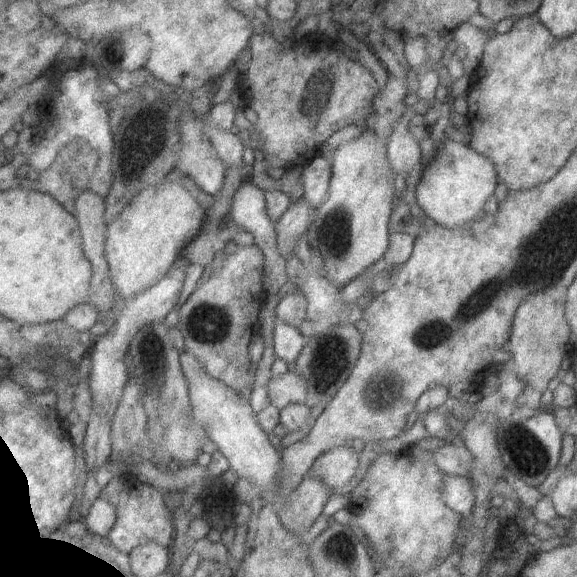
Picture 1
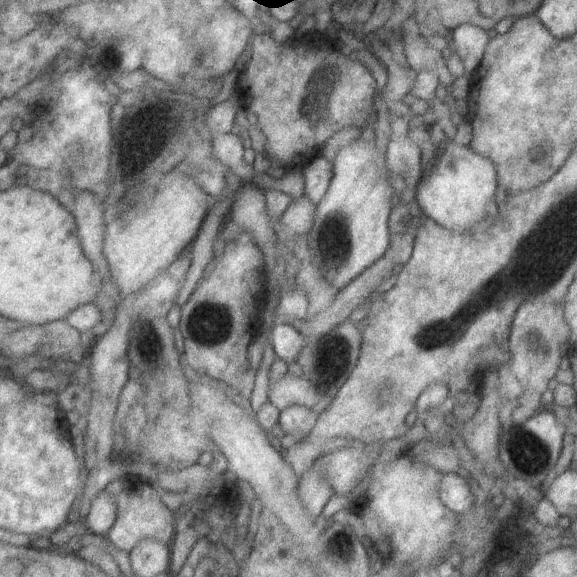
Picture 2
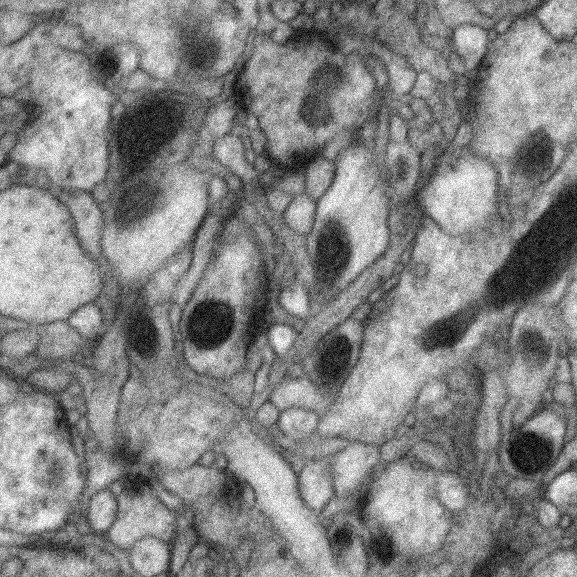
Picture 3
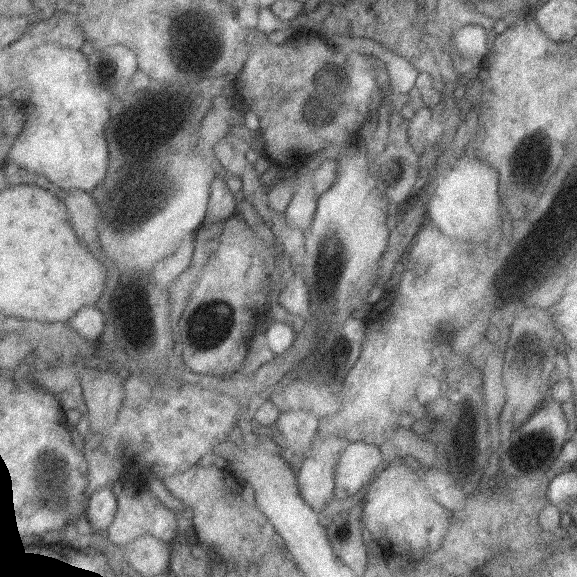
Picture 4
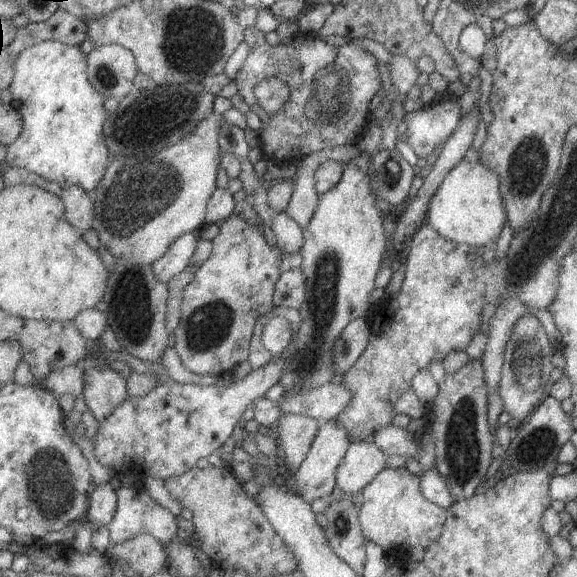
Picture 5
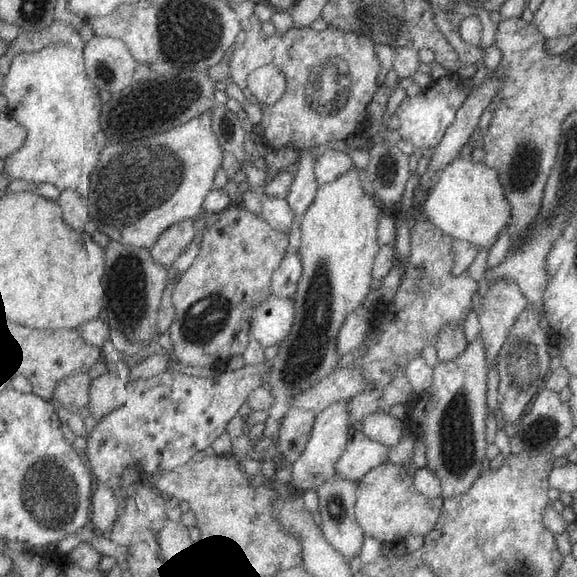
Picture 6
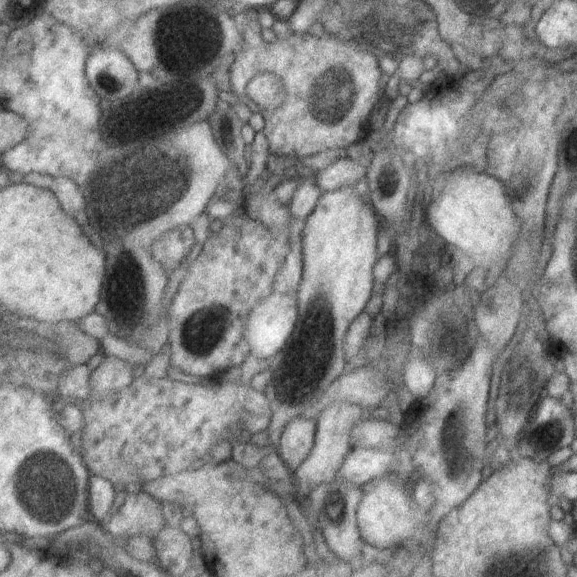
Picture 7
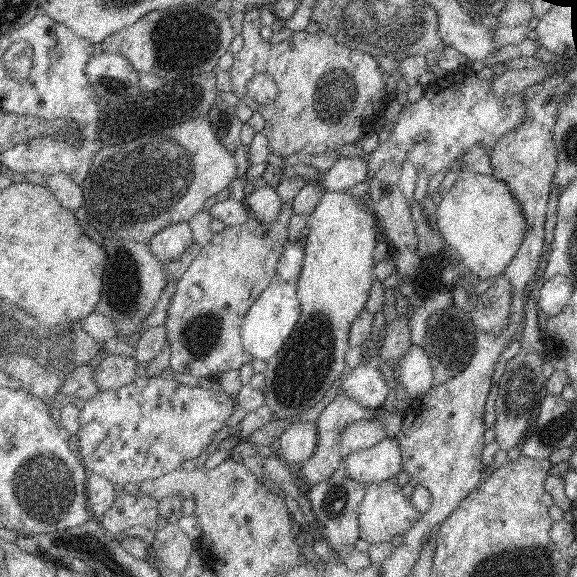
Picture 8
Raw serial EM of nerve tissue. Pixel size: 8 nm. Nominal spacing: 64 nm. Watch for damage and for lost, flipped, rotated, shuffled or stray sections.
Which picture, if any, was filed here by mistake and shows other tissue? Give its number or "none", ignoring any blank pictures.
none

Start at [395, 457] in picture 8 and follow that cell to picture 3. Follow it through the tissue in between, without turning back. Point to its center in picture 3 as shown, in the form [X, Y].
[351, 465]

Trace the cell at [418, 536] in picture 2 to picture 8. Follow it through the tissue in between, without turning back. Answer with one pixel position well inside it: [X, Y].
[385, 513]

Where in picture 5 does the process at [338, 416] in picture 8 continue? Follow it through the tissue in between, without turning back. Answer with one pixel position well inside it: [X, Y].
[317, 478]

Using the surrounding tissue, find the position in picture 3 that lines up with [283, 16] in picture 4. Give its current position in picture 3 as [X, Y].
[283, 16]

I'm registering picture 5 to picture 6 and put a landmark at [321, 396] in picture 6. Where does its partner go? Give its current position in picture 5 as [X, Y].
[322, 404]

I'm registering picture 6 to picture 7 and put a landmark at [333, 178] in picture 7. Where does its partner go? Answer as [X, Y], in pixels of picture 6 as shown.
[332, 170]

